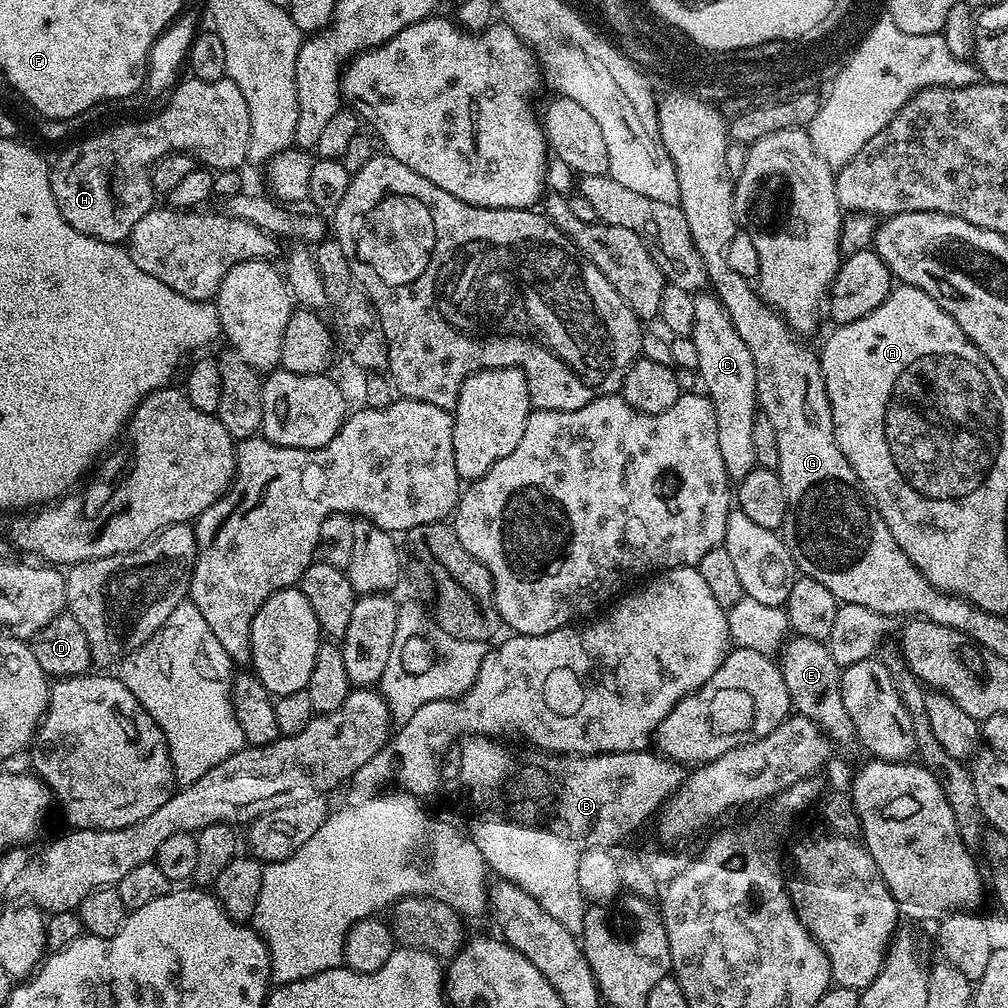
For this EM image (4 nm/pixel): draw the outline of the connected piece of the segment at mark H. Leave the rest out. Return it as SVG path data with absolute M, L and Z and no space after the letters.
M227 78L187 79L171 89L168 105L157 116L96 132L81 144L70 145L56 164L54 160L50 168L52 193L62 218L74 230L110 244L127 241L138 218L154 207L152 166L169 152L189 153L212 170L243 169L250 146L250 110L242 90Z

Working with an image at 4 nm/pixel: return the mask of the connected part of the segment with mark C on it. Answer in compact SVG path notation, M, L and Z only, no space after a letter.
M697 295L694 299L694 330L691 337L694 346L698 346L698 376L702 381L703 391L711 400L716 411L716 421L718 422L718 450L722 450L722 462L726 466L726 474L729 481L739 482L750 474L753 468L757 467L754 458L754 441L752 431L754 430L754 418L758 414L758 401L756 398L756 367L754 358L750 354L748 344L738 338L734 330L728 313L721 307L720 301L715 295Z

